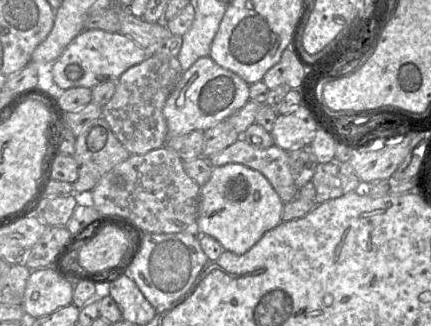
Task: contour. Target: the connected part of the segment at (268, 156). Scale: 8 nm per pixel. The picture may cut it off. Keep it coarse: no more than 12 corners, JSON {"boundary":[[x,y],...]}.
{"boundary":[[240,138],[207,158],[262,173],[283,203],[299,194],[289,152]]}

